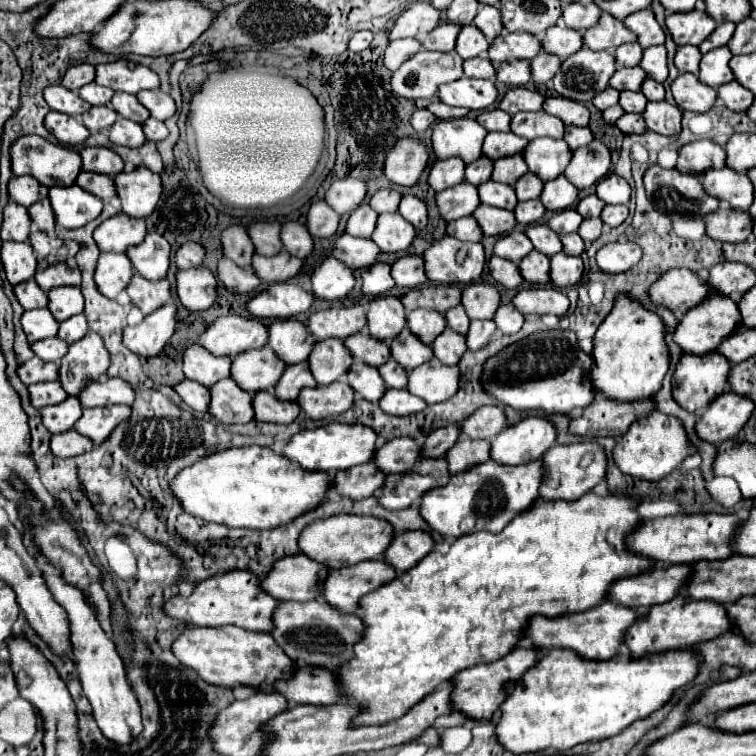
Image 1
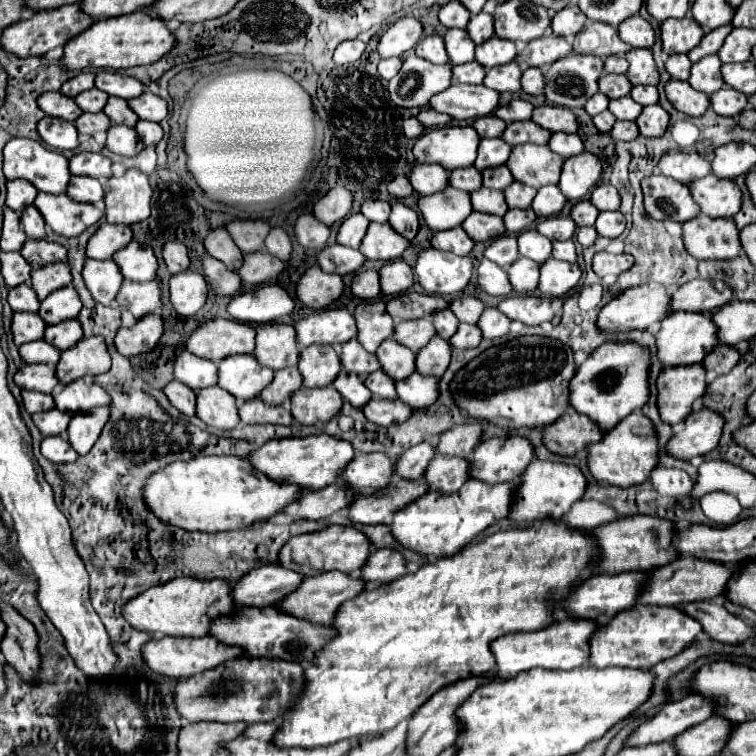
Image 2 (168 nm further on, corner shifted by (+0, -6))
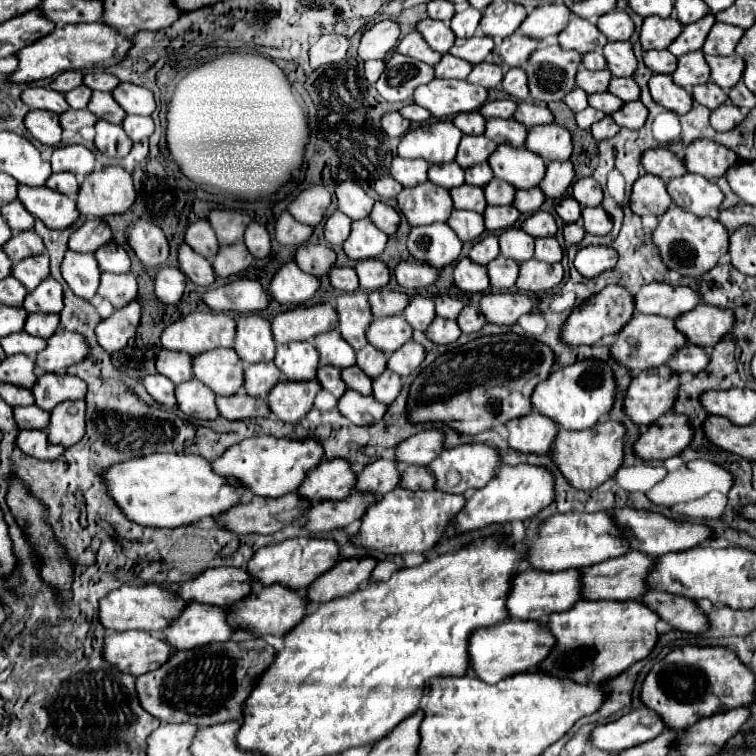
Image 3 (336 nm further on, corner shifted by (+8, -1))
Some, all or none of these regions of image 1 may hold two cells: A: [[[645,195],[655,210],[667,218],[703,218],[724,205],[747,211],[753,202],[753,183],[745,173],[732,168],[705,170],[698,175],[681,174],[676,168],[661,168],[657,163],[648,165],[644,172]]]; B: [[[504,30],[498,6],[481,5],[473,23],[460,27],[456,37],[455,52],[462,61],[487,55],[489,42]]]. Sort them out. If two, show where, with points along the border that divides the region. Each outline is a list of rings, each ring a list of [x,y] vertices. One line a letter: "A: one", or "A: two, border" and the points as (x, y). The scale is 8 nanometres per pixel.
A: two, border (699, 175), (700, 184), (703, 189), (722, 204)
B: two, border (472, 23), (481, 33), (488, 43)

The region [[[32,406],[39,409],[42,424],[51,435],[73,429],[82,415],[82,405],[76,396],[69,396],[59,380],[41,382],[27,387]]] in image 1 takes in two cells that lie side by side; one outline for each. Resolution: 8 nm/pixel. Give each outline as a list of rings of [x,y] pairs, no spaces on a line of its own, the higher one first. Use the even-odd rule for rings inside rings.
[[[59,380],[53,382],[41,382],[27,387],[32,406],[37,409],[48,405],[60,404],[68,398],[69,394],[64,391]]]
[[[68,396],[64,402],[56,405],[44,406],[39,409],[42,416],[42,424],[51,435],[66,432],[73,429],[75,422],[82,415],[82,405],[76,396]]]

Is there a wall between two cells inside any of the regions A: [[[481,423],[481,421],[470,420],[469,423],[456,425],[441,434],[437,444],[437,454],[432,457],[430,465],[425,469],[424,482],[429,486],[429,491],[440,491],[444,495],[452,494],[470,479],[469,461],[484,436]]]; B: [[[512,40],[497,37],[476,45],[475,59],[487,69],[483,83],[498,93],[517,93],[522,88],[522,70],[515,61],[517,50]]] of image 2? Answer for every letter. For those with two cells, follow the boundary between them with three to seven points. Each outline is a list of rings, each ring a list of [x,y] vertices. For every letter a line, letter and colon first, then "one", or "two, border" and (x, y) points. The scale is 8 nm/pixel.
A: two, border (437, 453), (456, 455), (469, 460)
B: two, border (514, 61), (501, 63), (487, 69)

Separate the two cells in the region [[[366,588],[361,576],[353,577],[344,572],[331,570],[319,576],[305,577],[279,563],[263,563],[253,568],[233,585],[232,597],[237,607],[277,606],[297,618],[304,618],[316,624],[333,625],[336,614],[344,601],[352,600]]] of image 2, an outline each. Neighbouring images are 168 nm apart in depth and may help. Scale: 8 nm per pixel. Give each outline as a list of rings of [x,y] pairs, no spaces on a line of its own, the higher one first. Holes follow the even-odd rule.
[[[263,563],[258,568],[253,568],[246,576],[241,577],[236,585],[233,585],[232,597],[237,607],[268,607],[277,606],[278,602],[294,593],[304,582],[305,576],[290,568],[285,568],[279,563]]]
[[[331,570],[320,574],[319,576],[305,577],[300,588],[294,593],[289,593],[289,596],[284,597],[284,600],[278,602],[277,607],[283,609],[284,612],[297,618],[304,618],[316,624],[333,625],[335,623],[336,614],[344,601],[352,600],[358,596],[366,588],[366,582],[361,576],[353,577],[344,572]]]

